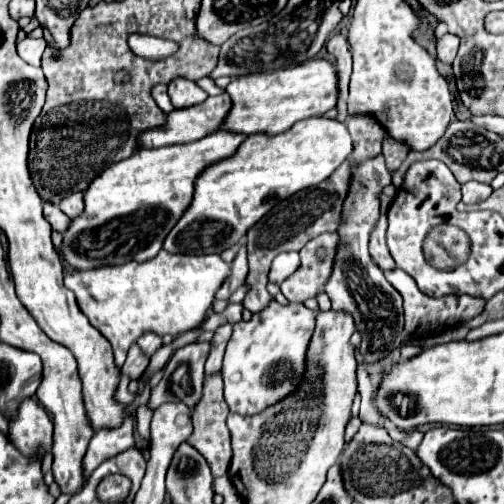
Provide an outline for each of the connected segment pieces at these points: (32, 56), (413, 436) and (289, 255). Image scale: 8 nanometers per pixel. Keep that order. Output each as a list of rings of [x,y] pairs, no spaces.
[[[25,38],[17,43],[17,52],[27,64],[31,66],[41,66],[41,56],[45,50],[44,38]]]
[[[411,430],[411,432],[403,432],[403,444],[411,450],[417,450],[417,446],[421,444],[421,438],[423,438],[423,432],[421,430]]]
[[[281,252],[271,264],[269,282],[281,284],[287,276],[291,276],[291,272],[295,272],[295,268],[299,268],[299,254],[297,252]]]

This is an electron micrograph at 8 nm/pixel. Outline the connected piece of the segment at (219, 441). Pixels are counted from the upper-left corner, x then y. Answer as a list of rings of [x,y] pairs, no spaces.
[[[221,374],[207,376],[205,384],[203,384],[203,398],[199,400],[199,404],[193,410],[193,434],[187,442],[205,456],[205,460],[209,462],[209,466],[213,470],[213,476],[225,476],[229,462],[231,462],[231,434],[225,426],[227,414],[229,414],[229,408],[227,408],[227,402],[223,400]]]

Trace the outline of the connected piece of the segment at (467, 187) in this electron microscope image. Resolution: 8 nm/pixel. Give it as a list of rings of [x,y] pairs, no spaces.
[[[467,182],[461,186],[463,190],[463,202],[465,204],[477,204],[483,202],[491,196],[493,188],[489,184],[481,184],[481,182]]]

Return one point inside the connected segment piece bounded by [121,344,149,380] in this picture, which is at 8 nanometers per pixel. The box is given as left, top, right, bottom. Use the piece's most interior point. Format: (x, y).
(135, 364)

